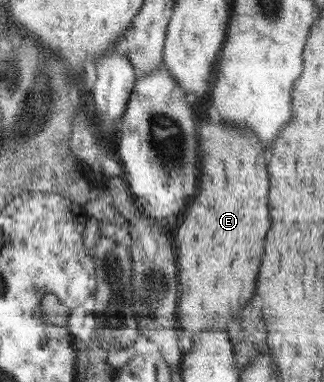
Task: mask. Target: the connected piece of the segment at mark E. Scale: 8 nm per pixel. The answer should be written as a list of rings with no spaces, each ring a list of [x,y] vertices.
[[[201,121],[199,125],[199,145],[201,145],[201,179],[199,179],[199,191],[197,195],[188,201],[185,208],[185,217],[171,231],[174,247],[176,249],[176,263],[178,264],[178,309],[179,313],[179,333],[181,336],[188,336],[192,343],[196,340],[198,333],[209,330],[219,330],[227,334],[228,325],[231,323],[232,315],[238,312],[251,298],[255,295],[256,285],[258,283],[258,275],[260,263],[264,254],[265,236],[271,228],[270,207],[268,202],[268,193],[270,188],[270,177],[266,166],[265,148],[261,145],[261,141],[257,141],[257,137],[253,137],[253,133],[249,129],[241,129],[241,127],[227,127],[222,121]]]

